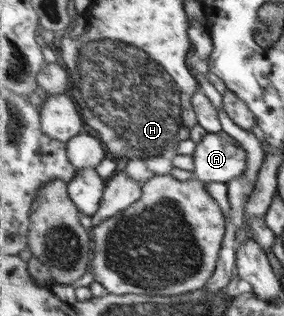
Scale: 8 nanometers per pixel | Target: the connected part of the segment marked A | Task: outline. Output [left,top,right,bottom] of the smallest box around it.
[195,131,248,183]

